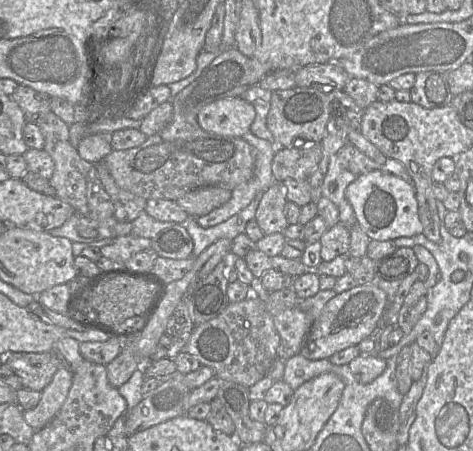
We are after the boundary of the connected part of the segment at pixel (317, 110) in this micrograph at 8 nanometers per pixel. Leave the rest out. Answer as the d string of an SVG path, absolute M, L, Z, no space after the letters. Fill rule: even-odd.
M299 87L272 91L266 124L279 147L304 147L320 143L325 136L327 123L335 109L346 108L349 120L356 118L361 108L344 91L323 92L313 87Z

